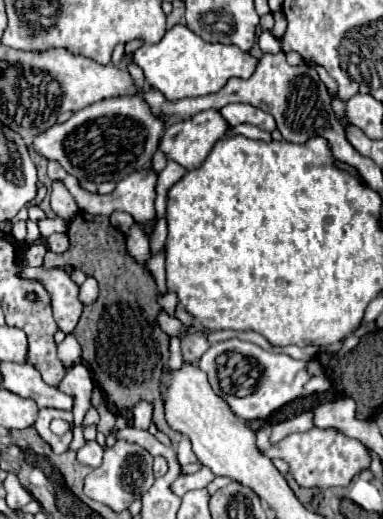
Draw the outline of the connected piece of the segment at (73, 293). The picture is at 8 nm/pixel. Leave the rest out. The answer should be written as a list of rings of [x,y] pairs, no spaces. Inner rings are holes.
[[[18,251],[18,275],[22,279],[34,279],[50,291],[52,299],[52,313],[54,321],[60,331],[66,335],[72,333],[76,327],[80,313],[82,313],[82,303],[78,301],[78,285],[70,279],[68,271],[64,269],[44,269],[44,267],[30,267],[24,261],[24,253]]]

